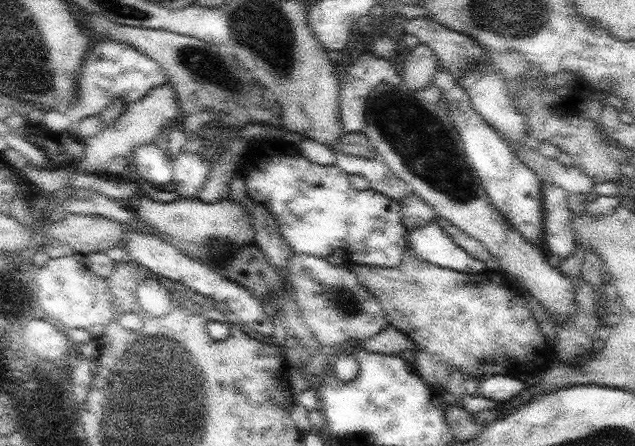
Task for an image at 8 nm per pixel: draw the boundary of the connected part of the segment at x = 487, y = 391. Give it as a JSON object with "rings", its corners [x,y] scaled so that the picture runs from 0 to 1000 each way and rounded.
{"rings":[[[783,836],[756,852],[754,883],[780,904],[803,899],[806,890],[813,890],[819,877],[830,868],[824,843],[813,841],[813,836]]]}

